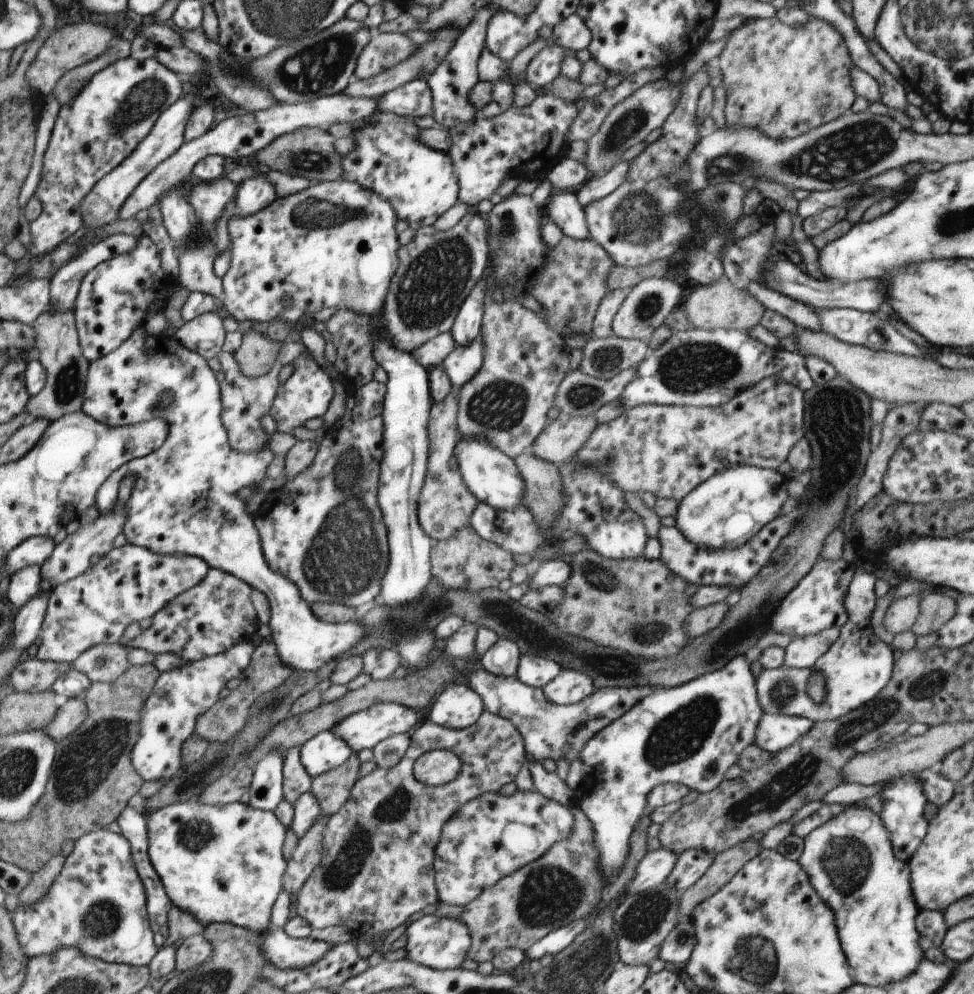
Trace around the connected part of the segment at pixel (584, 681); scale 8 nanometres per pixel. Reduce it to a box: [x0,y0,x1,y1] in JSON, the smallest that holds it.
[542,670,595,705]

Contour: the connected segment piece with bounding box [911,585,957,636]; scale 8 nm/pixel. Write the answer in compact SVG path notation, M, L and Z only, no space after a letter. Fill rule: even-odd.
M928 585L923 586L920 616L911 628L916 636L939 632L956 614L957 602L954 599L936 594L932 592L932 587L928 587Z

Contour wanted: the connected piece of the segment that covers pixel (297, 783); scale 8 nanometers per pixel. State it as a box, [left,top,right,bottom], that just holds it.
[283,746,312,805]

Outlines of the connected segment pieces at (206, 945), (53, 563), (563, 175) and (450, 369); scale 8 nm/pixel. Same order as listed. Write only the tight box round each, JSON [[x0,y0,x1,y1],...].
[[175,935,213,972],[41,512,126,587],[547,157,590,192],[443,336,484,388]]

